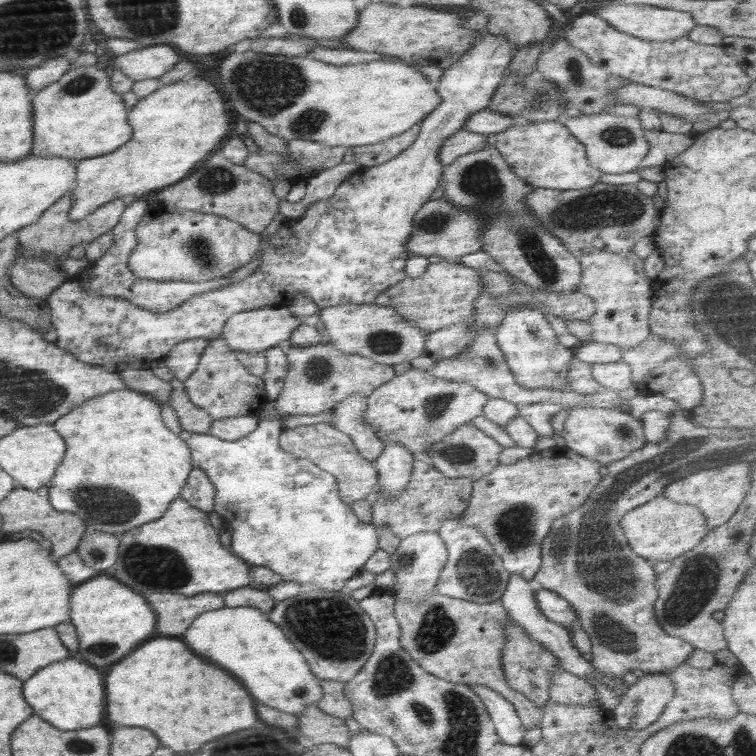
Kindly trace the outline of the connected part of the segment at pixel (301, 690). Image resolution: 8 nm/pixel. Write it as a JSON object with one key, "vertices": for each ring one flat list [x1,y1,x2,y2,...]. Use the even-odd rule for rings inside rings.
{"vertices":[[225,606,203,612,190,623,182,640,194,652,242,678,250,694,264,706,298,715,322,698,320,679,310,671,304,655,286,639,282,629,257,608]]}

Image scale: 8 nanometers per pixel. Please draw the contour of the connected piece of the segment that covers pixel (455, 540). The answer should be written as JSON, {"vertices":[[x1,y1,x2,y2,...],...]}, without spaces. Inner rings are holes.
{"vertices":[[461,516,446,518,438,528,437,534,448,549,448,561,436,582,434,592,478,604,496,602,506,590,509,574,485,534,473,526,465,526,462,520]]}

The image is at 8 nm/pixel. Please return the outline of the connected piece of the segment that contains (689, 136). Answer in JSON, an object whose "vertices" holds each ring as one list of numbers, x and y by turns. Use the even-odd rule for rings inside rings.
{"vertices":[[644,129,644,137,650,143,650,150,645,160,642,160,641,169,663,166,671,162,678,154,684,152,690,144,694,144,695,134,690,130,686,134,675,137,672,133]]}

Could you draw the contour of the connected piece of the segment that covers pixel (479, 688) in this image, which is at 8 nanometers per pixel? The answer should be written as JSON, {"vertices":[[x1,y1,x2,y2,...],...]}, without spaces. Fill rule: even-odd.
{"vertices":[[470,683,469,687,482,698,500,740,507,745,520,745,527,729,514,705,486,685]]}

